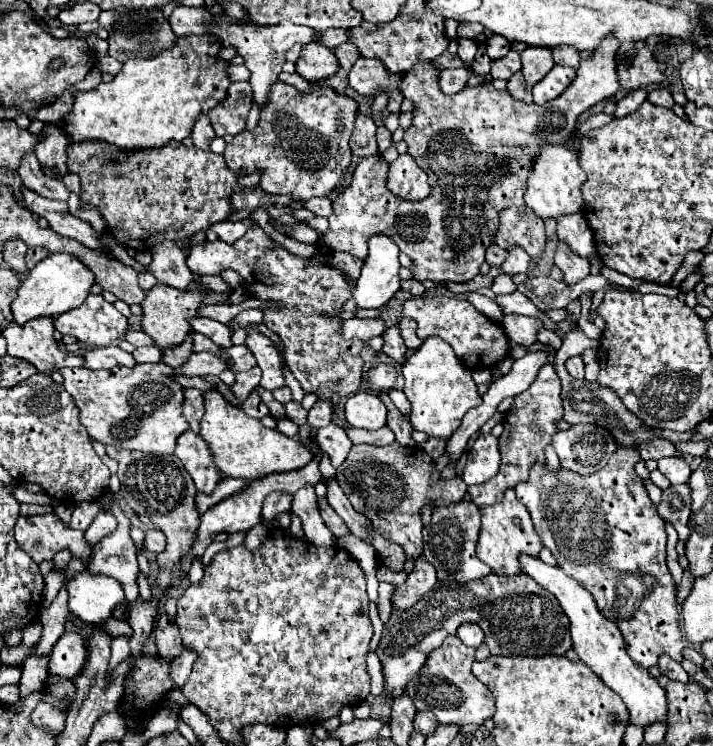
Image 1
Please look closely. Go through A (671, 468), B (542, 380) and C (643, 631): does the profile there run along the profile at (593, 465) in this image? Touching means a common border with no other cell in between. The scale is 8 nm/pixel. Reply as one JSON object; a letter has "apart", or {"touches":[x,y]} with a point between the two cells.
{"A":"apart","B":{"touches":[552,436]},"C":{"touches":[595,472]}}

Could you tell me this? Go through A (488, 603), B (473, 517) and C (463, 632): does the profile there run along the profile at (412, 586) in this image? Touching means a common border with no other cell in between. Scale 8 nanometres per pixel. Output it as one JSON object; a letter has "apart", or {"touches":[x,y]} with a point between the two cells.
{"A":{"touches":[421,598]},"B":{"touches":[433,565]},"C":"apart"}

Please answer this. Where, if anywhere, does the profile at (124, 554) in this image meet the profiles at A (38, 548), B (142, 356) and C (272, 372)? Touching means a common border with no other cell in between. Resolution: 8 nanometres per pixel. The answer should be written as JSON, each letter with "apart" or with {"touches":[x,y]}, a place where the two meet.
{"A":{"touches":[91,556]},"B":"apart","C":"apart"}

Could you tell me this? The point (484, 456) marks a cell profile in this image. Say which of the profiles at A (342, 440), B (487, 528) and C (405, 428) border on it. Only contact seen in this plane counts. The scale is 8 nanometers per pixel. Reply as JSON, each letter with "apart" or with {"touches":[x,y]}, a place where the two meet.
{"A":"apart","B":"apart","C":"apart"}

